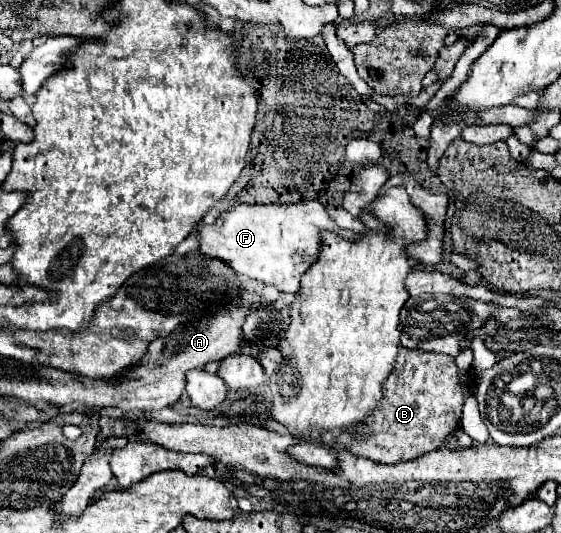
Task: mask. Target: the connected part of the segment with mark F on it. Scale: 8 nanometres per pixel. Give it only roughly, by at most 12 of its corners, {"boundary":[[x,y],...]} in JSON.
{"boundary":[[319,202],[239,204],[199,250],[299,290],[333,220]]}

